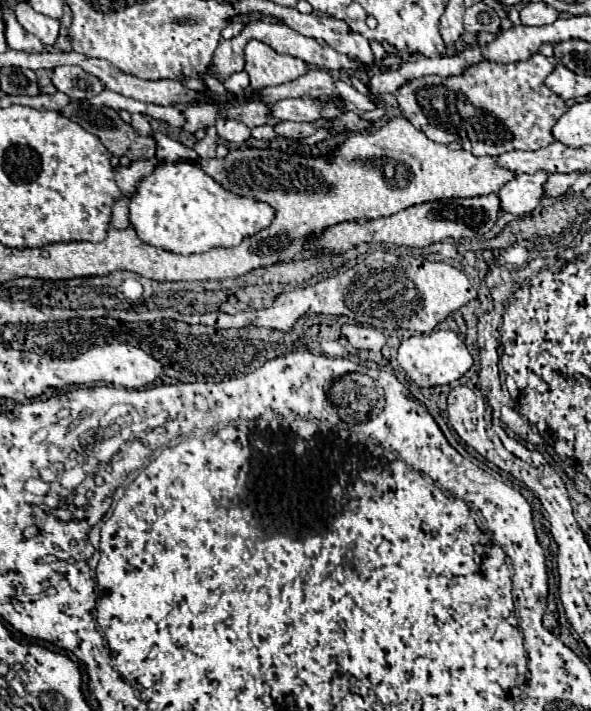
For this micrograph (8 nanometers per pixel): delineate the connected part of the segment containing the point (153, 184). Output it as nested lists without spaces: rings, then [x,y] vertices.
[[[194,162],[180,164],[158,164],[158,168],[144,180],[138,182],[136,194],[130,198],[130,224],[136,228],[138,236],[152,246],[176,252],[176,254],[196,254],[208,252],[218,246],[238,246],[246,236],[266,228],[274,220],[274,210],[258,200],[246,200],[230,196],[220,184],[214,184]]]

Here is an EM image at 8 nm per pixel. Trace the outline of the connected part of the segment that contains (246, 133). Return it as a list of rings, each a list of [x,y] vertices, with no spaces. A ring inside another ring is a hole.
[[[218,120],[216,130],[220,138],[234,142],[234,144],[242,144],[250,138],[250,128],[238,120]]]

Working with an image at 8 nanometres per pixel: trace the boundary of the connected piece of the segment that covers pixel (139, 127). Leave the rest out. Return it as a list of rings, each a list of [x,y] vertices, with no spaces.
[[[132,114],[132,128],[140,134],[140,136],[150,136],[152,134],[152,128],[148,124],[148,120],[142,116],[142,114]]]

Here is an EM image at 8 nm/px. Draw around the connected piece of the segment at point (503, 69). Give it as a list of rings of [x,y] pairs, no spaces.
[[[540,52],[532,54],[528,60],[498,64],[492,60],[482,60],[478,64],[468,66],[458,76],[422,76],[408,80],[396,94],[398,106],[406,120],[410,120],[420,132],[424,132],[430,140],[440,144],[458,142],[464,150],[474,156],[500,156],[510,150],[538,150],[554,142],[552,126],[564,116],[568,110],[564,100],[550,92],[544,86],[546,76],[554,70],[556,58],[546,58]]]

